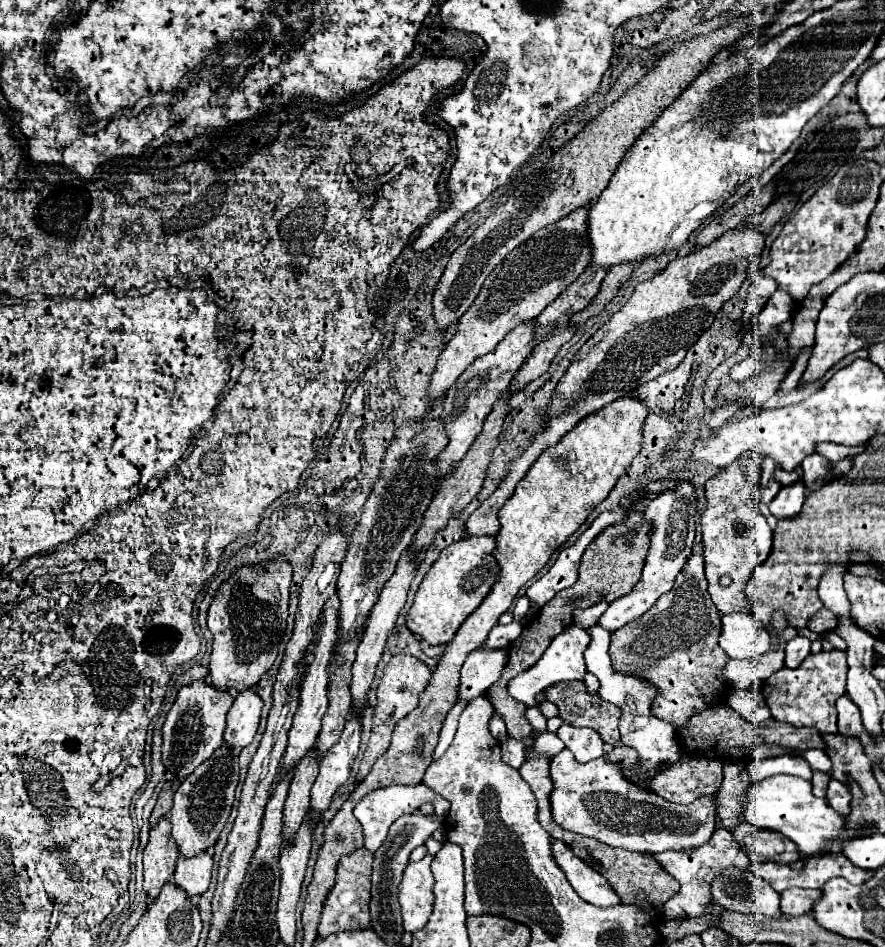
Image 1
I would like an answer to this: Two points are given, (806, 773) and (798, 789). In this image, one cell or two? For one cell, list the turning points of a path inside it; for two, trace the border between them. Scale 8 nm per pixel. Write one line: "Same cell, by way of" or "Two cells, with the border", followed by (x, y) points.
Two cells, with the border (749, 784), (758, 783), (765, 777), (780, 774), (797, 776), (798, 778), (803, 778), (804, 780), (811, 781)

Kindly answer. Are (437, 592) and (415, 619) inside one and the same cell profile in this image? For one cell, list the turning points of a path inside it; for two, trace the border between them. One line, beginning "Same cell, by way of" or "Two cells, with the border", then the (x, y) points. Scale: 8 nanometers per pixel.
Same cell, by way of (415, 617)

